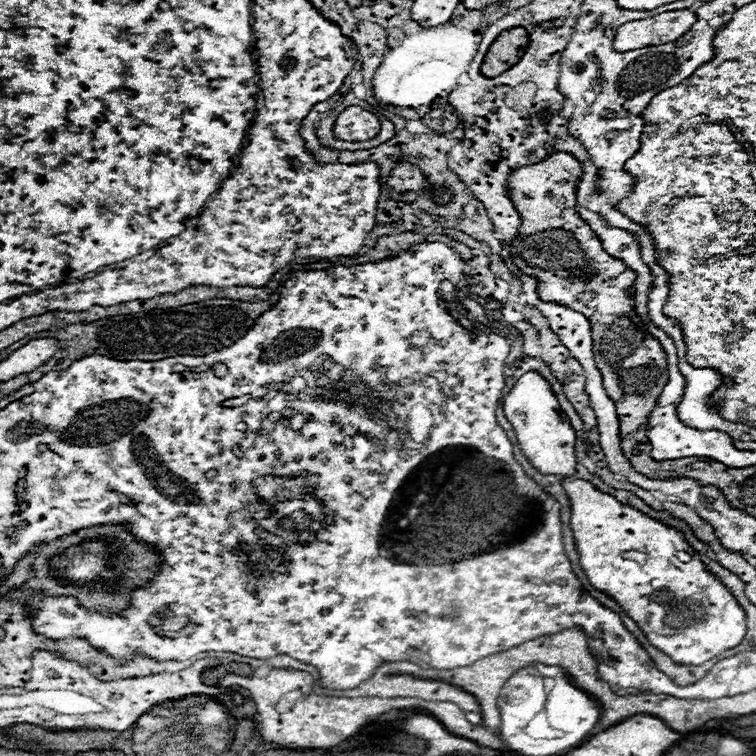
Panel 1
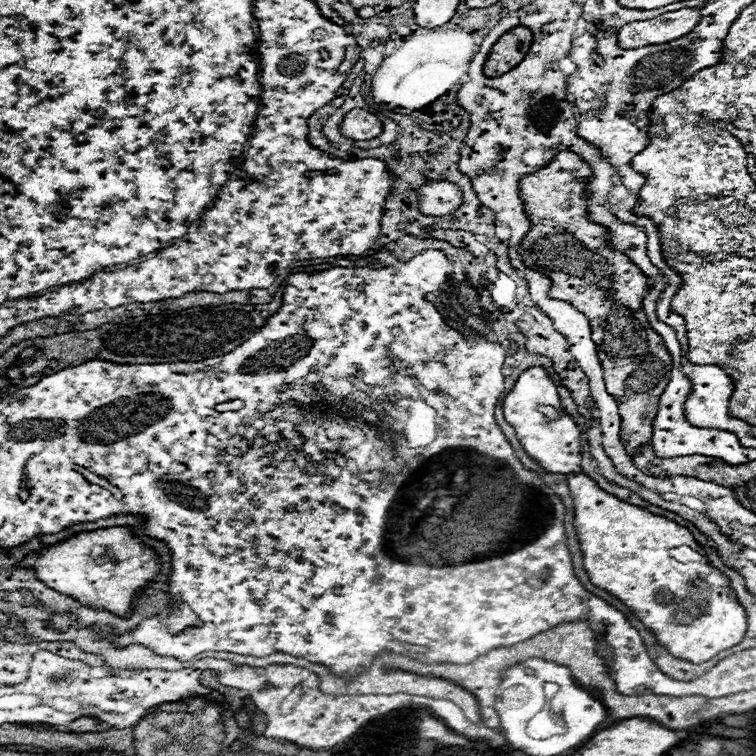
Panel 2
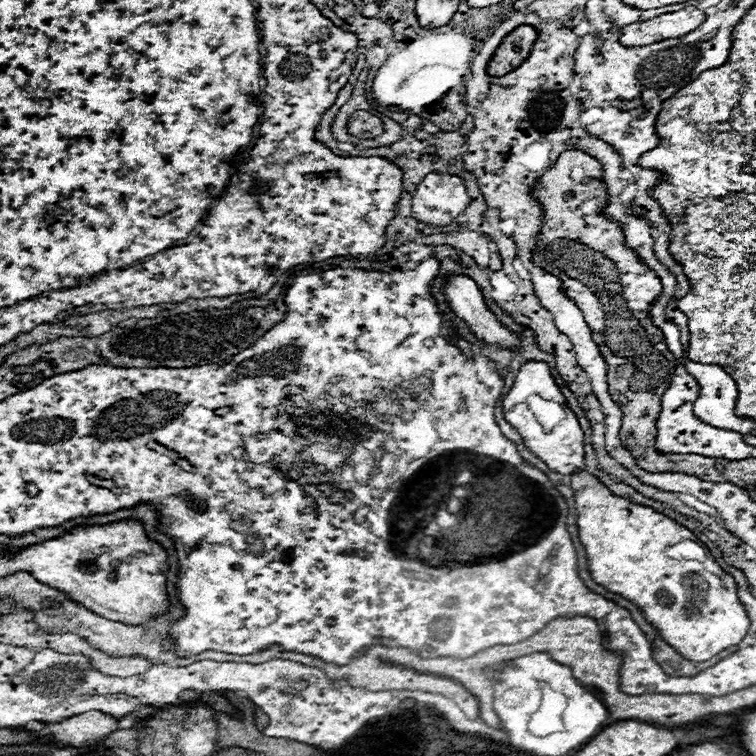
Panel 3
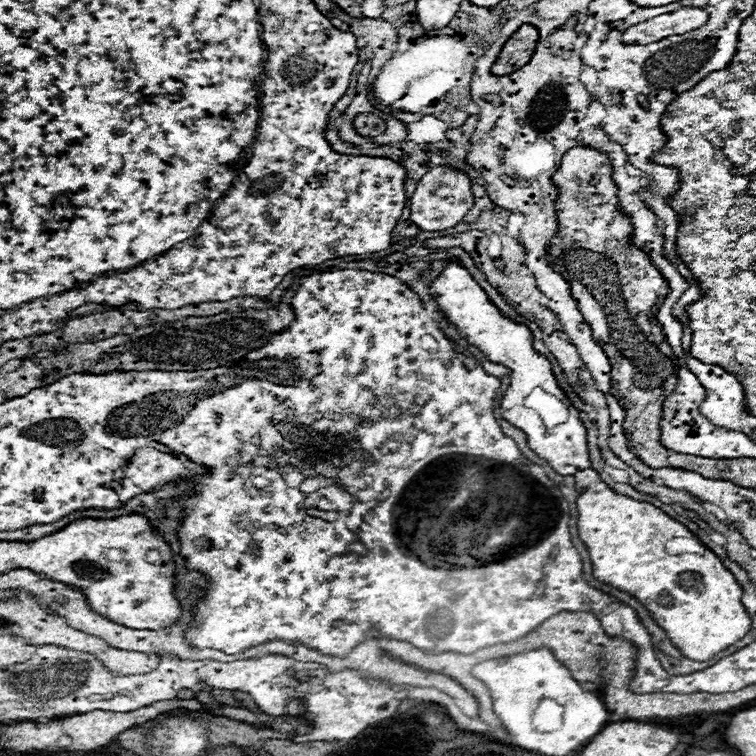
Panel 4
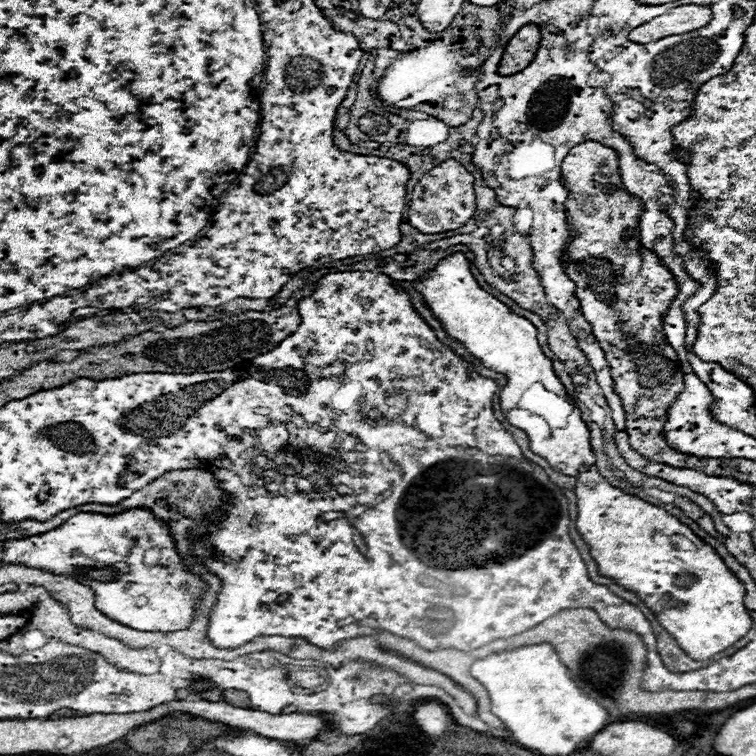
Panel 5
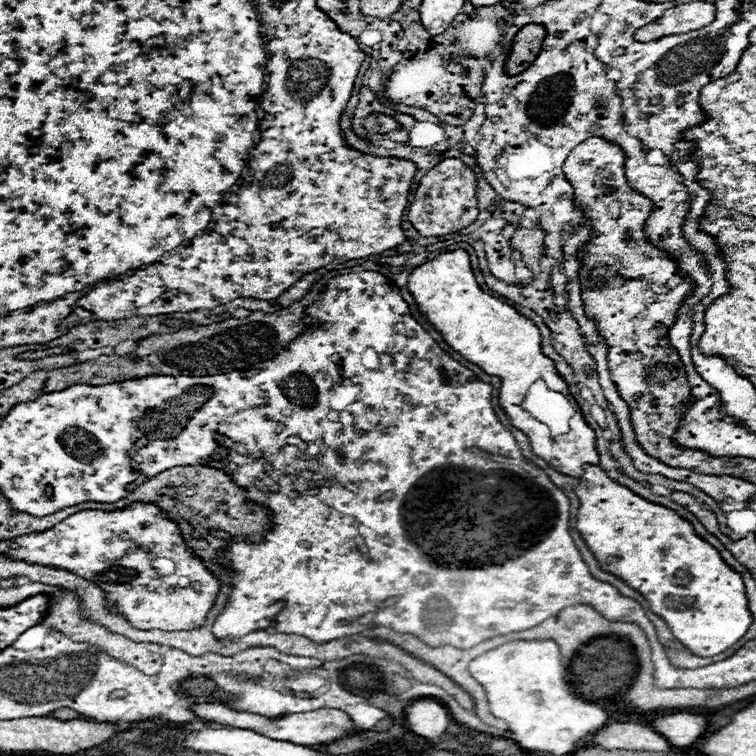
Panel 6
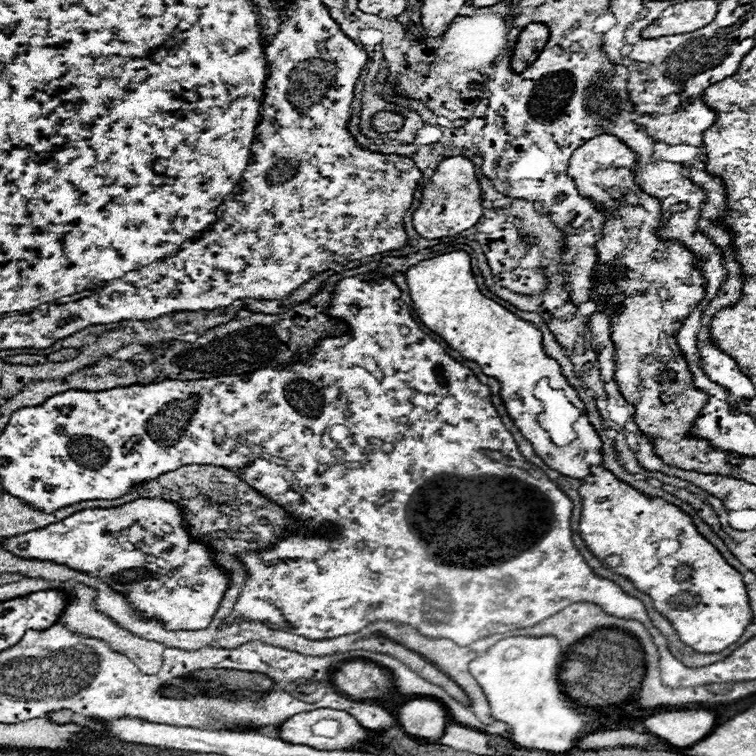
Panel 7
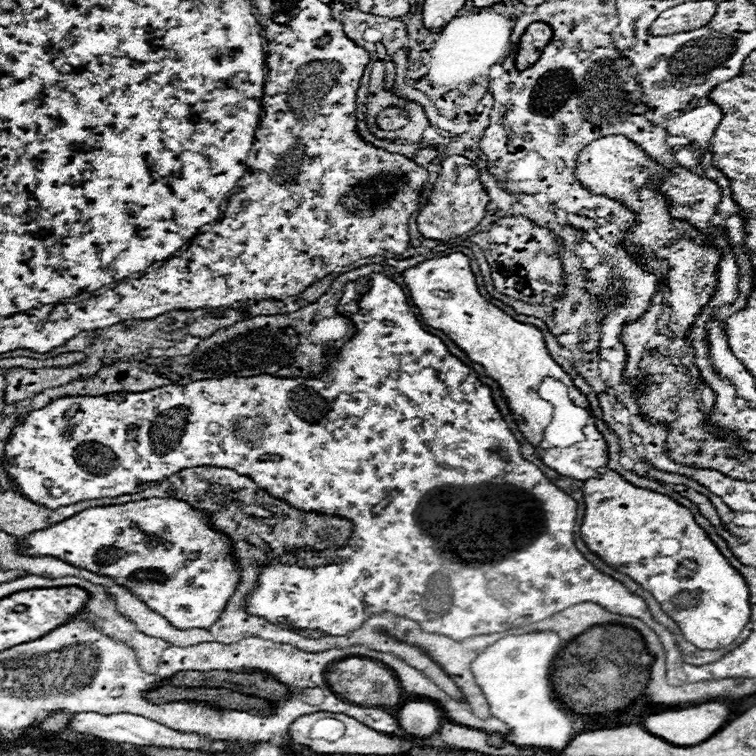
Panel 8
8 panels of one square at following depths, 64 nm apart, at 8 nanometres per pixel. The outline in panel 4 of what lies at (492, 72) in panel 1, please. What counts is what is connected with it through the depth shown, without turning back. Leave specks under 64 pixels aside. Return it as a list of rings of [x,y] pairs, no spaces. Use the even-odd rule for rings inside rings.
[[[532,24],[520,26],[504,44],[498,60],[492,66],[492,72],[502,76],[520,70],[526,62],[530,62],[536,44],[538,44],[538,30]]]

